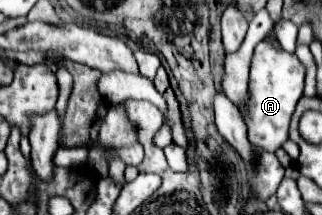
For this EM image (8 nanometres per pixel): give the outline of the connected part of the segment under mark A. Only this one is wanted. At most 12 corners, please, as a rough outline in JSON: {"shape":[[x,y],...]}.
{"shape":[[269,38],[255,46],[245,116],[251,144],[289,138],[305,66]]}

